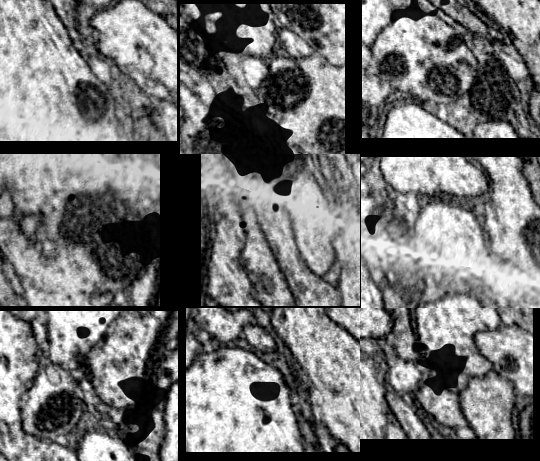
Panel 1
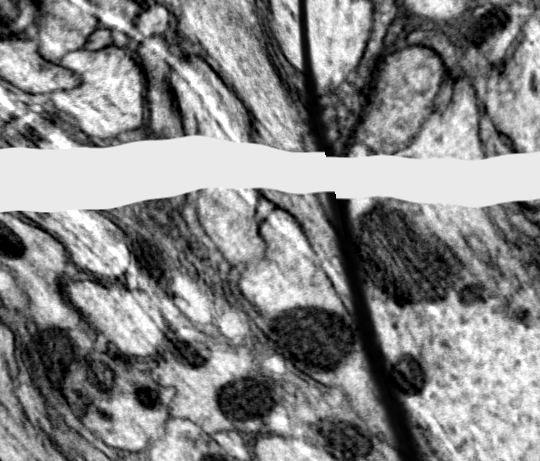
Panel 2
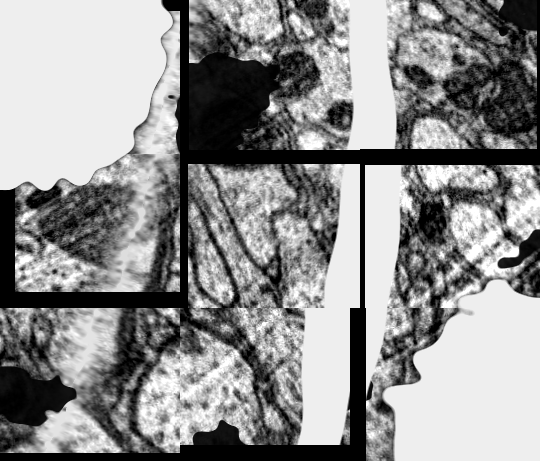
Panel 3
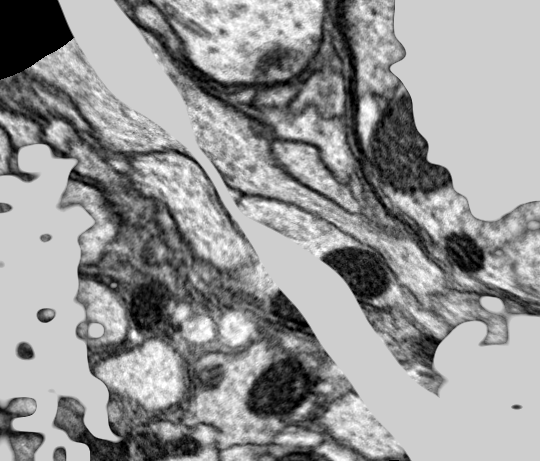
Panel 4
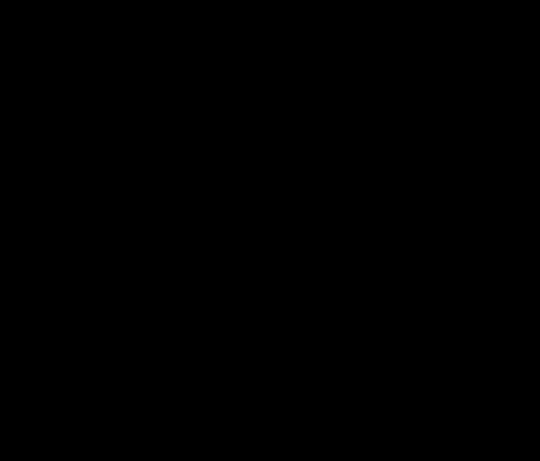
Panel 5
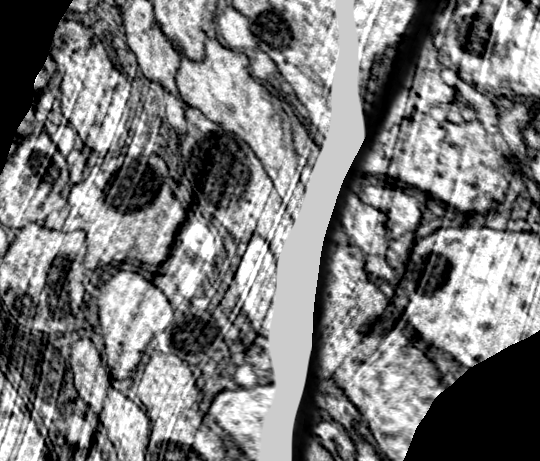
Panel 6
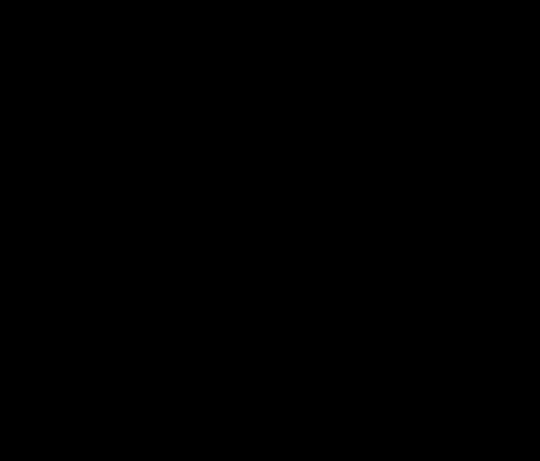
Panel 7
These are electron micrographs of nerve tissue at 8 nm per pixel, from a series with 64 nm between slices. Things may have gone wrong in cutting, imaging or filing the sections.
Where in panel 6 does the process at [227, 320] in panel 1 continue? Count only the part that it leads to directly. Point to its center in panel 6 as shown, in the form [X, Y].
[399, 206]

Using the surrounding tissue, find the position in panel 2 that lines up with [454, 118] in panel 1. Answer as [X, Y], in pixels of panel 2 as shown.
[90, 336]

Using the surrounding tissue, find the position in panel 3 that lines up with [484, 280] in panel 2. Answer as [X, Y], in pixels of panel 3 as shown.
[32, 209]

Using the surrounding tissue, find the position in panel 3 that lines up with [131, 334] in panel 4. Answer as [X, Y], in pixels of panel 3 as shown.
[447, 203]

